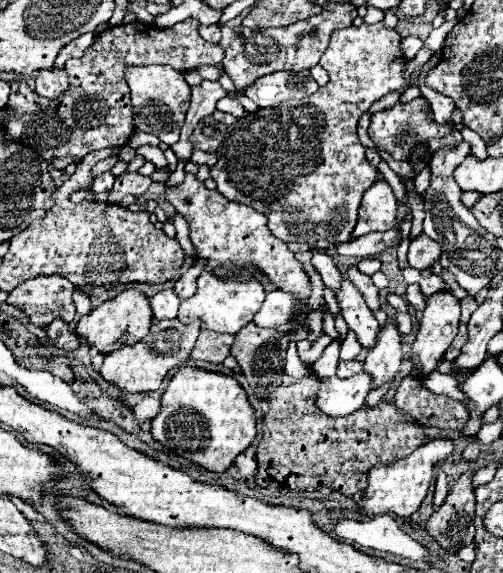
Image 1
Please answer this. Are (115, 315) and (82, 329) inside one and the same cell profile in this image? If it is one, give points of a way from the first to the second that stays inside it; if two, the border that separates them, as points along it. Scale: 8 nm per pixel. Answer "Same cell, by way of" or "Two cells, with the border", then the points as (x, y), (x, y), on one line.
Same cell, by way of (91, 326)

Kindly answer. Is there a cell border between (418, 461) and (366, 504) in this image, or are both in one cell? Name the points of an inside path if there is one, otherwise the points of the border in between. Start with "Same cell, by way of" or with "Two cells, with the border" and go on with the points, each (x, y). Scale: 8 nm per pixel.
Same cell, by way of (381, 504)

